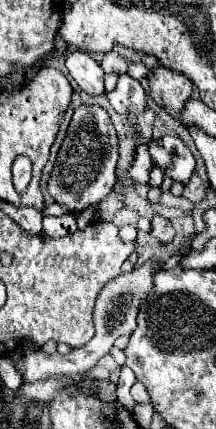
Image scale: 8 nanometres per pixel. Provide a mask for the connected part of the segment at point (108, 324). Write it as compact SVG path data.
M149 259L145 261L141 267L135 267L133 271L127 271L127 273L121 273L119 277L115 277L113 281L109 281L101 293L97 295L95 299L95 309L93 309L93 323L95 323L95 337L83 347L83 349L75 349L71 351L71 355L59 355L59 353L53 353L53 355L45 355L41 351L33 351L29 355L25 355L21 359L17 367L17 371L29 381L39 381L39 379L47 379L47 377L53 377L53 375L63 375L67 381L75 381L79 379L79 375L85 375L89 373L97 361L109 353L109 349L113 347L115 339L121 337L121 335L131 335L137 327L137 313L145 301L145 297L151 293L151 289L155 287L153 283L153 277L157 271L163 269L163 261L155 261L155 259Z

